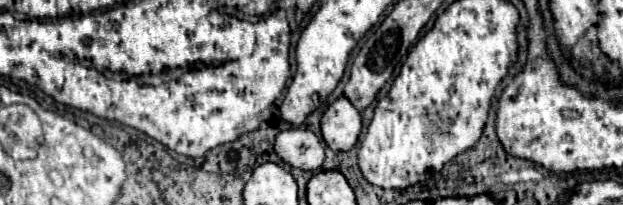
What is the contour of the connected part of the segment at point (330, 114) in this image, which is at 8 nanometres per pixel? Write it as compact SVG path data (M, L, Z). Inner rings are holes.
M338 97L320 119L322 137L332 151L350 151L360 135L360 111L346 99Z

